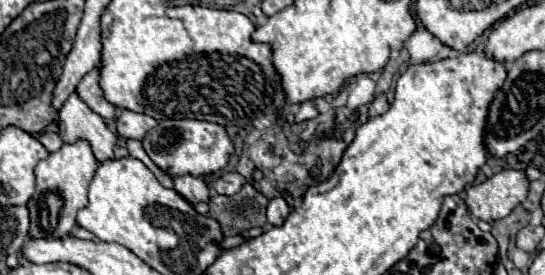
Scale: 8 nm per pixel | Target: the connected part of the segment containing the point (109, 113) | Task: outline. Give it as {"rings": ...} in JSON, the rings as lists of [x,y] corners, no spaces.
{"rings":[[[95,68],[95,70],[91,70],[91,72],[79,82],[77,94],[79,94],[79,98],[81,98],[95,114],[99,114],[103,120],[111,120],[111,118],[115,116],[115,106],[109,104],[109,102],[103,98],[103,92],[101,92],[97,80],[99,80],[99,72],[97,72],[97,68]]]}

